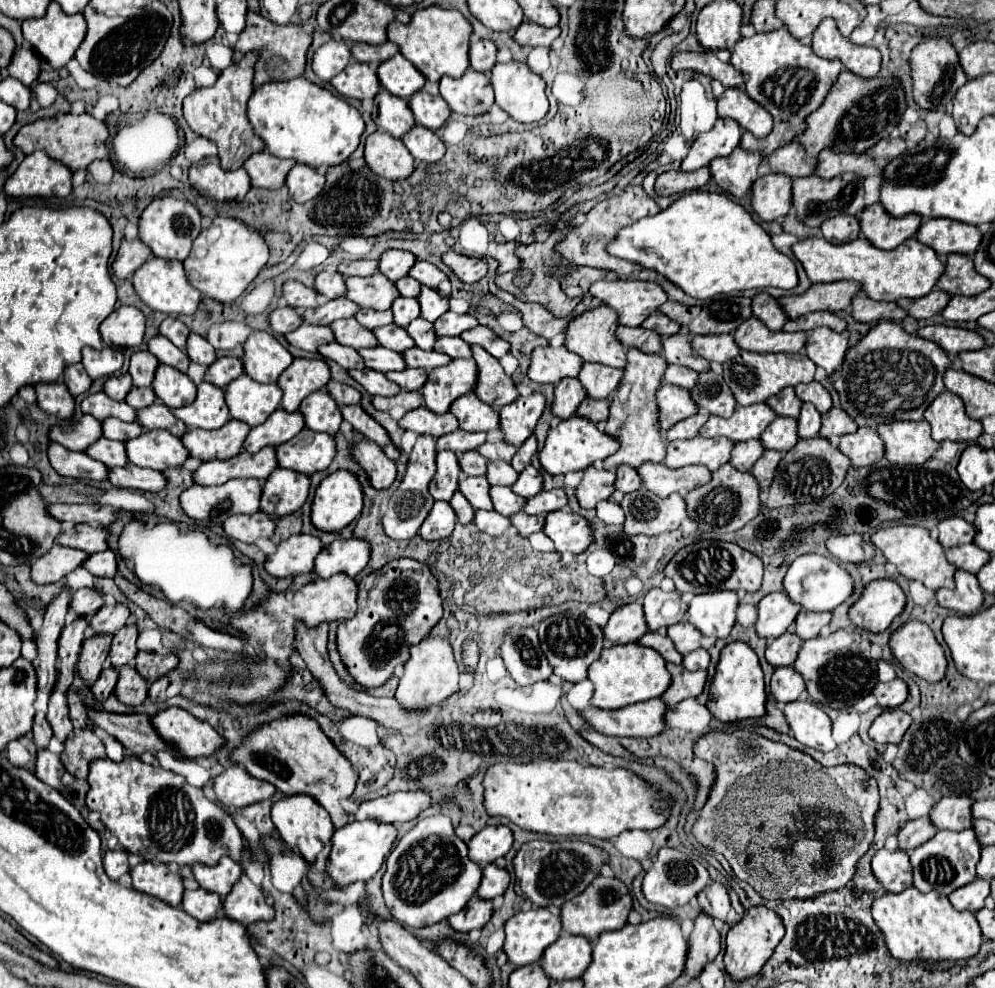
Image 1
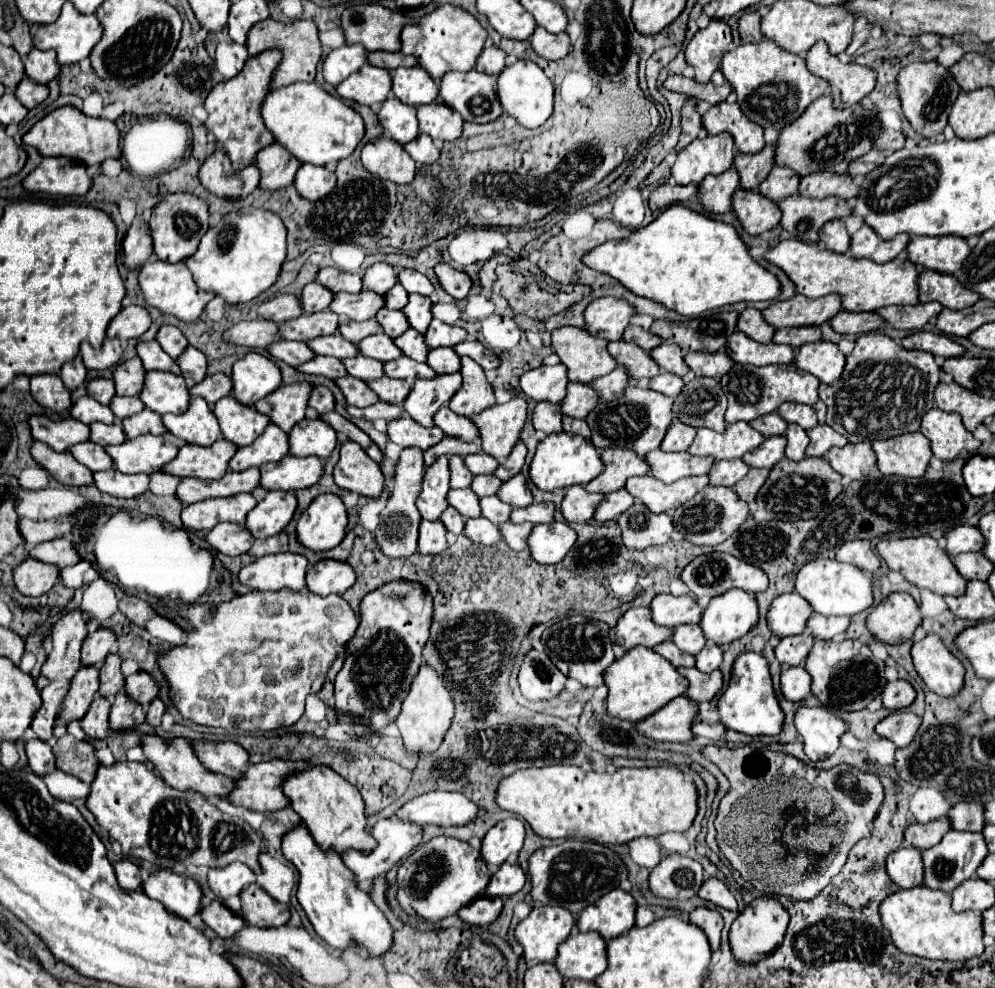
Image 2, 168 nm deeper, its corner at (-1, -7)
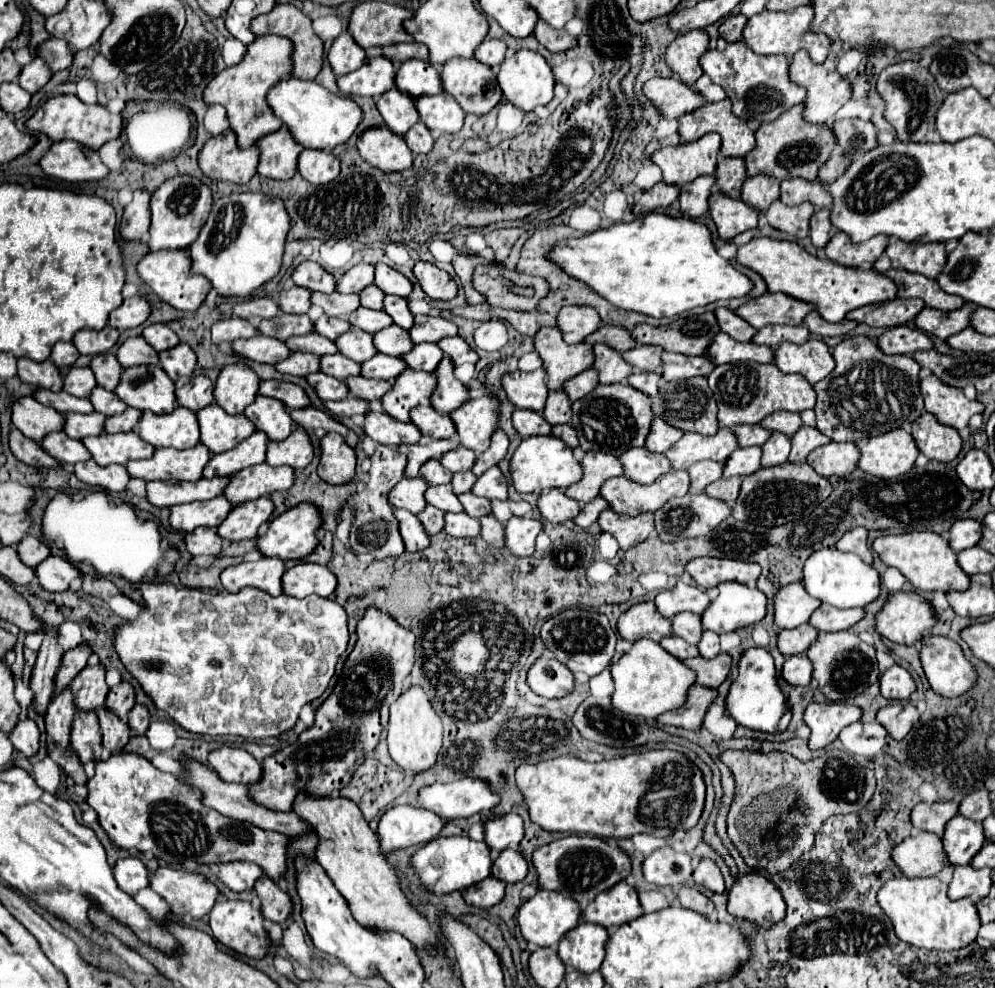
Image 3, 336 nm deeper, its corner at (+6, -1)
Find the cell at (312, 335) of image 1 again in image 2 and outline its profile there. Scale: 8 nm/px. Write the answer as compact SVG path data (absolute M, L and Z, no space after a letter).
M288 340L272 342L272 346L268 346L268 354L276 360L286 362L292 368L298 368L300 364L314 358L314 352L308 348L306 342L288 342Z

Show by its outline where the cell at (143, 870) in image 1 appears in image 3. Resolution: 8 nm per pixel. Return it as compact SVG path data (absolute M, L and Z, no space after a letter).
M159 868L149 886L169 904L175 916L189 914L195 920L207 916L219 896L217 886L205 876L175 868Z

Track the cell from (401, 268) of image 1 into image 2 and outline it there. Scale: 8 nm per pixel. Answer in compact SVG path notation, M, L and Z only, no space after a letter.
M384 262L372 264L362 278L362 282L364 282L362 288L384 296L396 284L396 278L398 278L398 274L390 264L384 264Z

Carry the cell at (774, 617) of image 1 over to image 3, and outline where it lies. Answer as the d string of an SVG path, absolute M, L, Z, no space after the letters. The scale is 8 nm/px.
M793 582L775 594L775 624L779 628L797 628L809 620L819 604L805 592L801 582Z

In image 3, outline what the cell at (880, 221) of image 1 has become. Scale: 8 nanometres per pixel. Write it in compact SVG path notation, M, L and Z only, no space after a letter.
M845 232L833 234L829 244L825 246L827 258L845 266L873 266L873 262L885 252L889 236L879 234L867 242L853 244Z

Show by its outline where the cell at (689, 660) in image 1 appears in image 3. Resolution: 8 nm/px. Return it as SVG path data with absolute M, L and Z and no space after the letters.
M709 630L703 632L701 642L697 646L699 646L699 654L703 658L713 658L713 656L717 656L721 652L721 648L719 648L719 636L715 632L709 632Z

